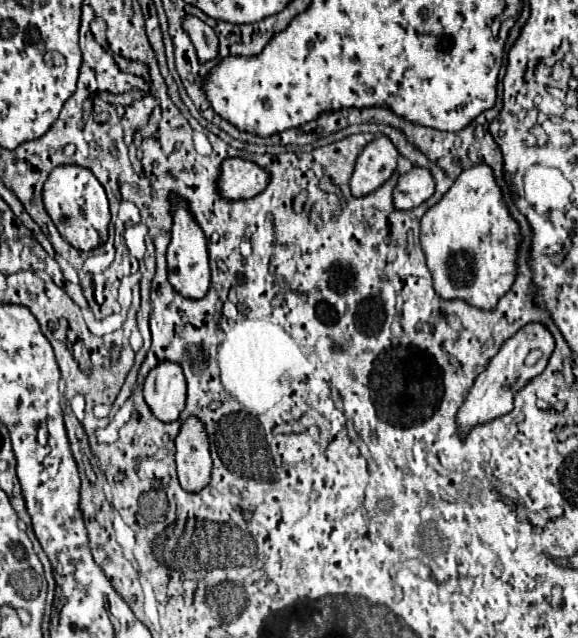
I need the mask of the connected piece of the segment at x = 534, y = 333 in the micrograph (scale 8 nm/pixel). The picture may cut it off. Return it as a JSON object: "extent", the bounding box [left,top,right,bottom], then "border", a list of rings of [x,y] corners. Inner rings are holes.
{"extent":[457,322,555,434],"border":[[[529,322],[527,326],[519,328],[503,346],[501,350],[491,358],[491,362],[485,366],[485,370],[477,376],[473,388],[469,390],[463,406],[459,408],[459,414],[457,414],[457,424],[459,424],[459,432],[465,434],[469,432],[475,424],[483,424],[487,420],[493,420],[497,416],[503,416],[507,412],[513,410],[513,398],[515,394],[527,384],[531,382],[531,378],[539,376],[545,368],[547,368],[547,362],[551,358],[555,350],[555,340],[553,340],[553,334],[549,332],[547,326],[543,326],[541,322]],[[539,348],[543,352],[541,360],[533,366],[525,366],[525,356]]]}

